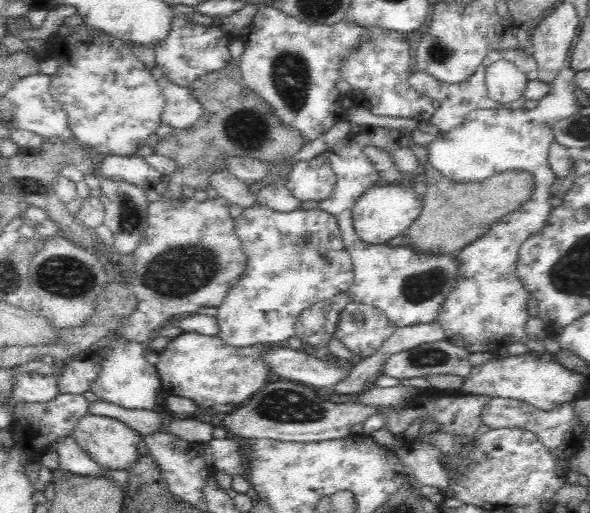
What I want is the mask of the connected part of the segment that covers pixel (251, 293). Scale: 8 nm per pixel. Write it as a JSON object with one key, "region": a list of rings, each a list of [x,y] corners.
{"region":[[[254,204],[234,218],[234,231],[247,261],[239,280],[218,306],[219,337],[226,345],[237,348],[261,344],[274,346],[287,340],[293,336],[295,319],[302,310],[318,300],[334,297],[339,292],[346,293],[354,282],[352,259],[345,251],[337,217],[322,208],[272,212],[265,206]]]}

